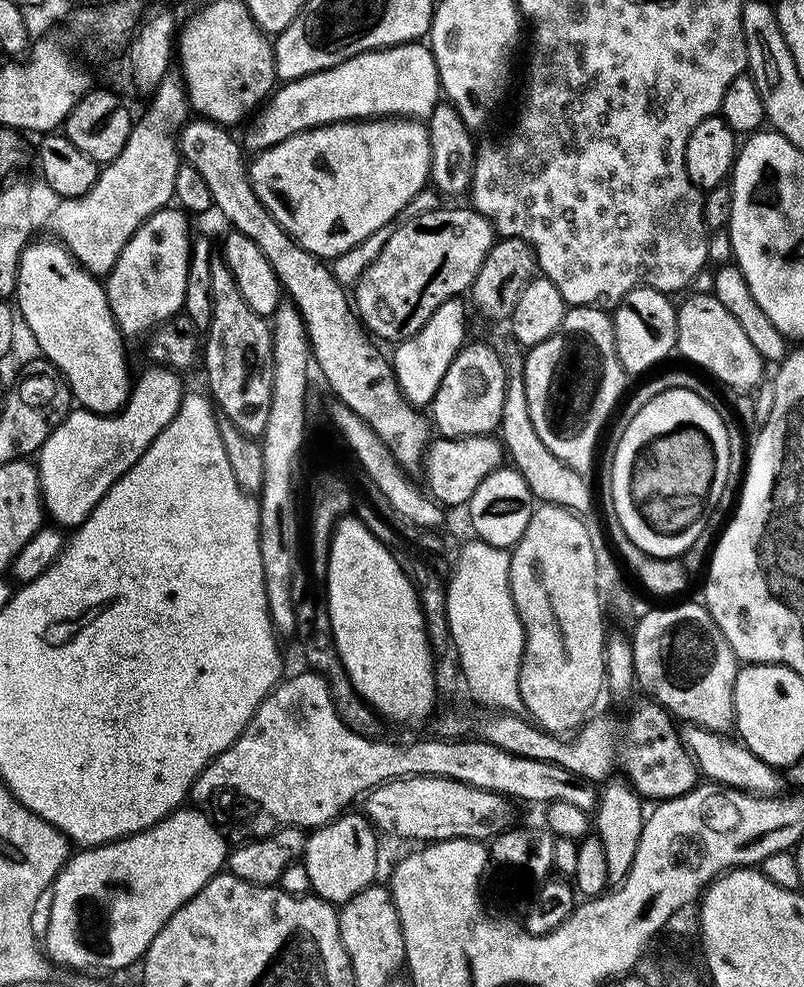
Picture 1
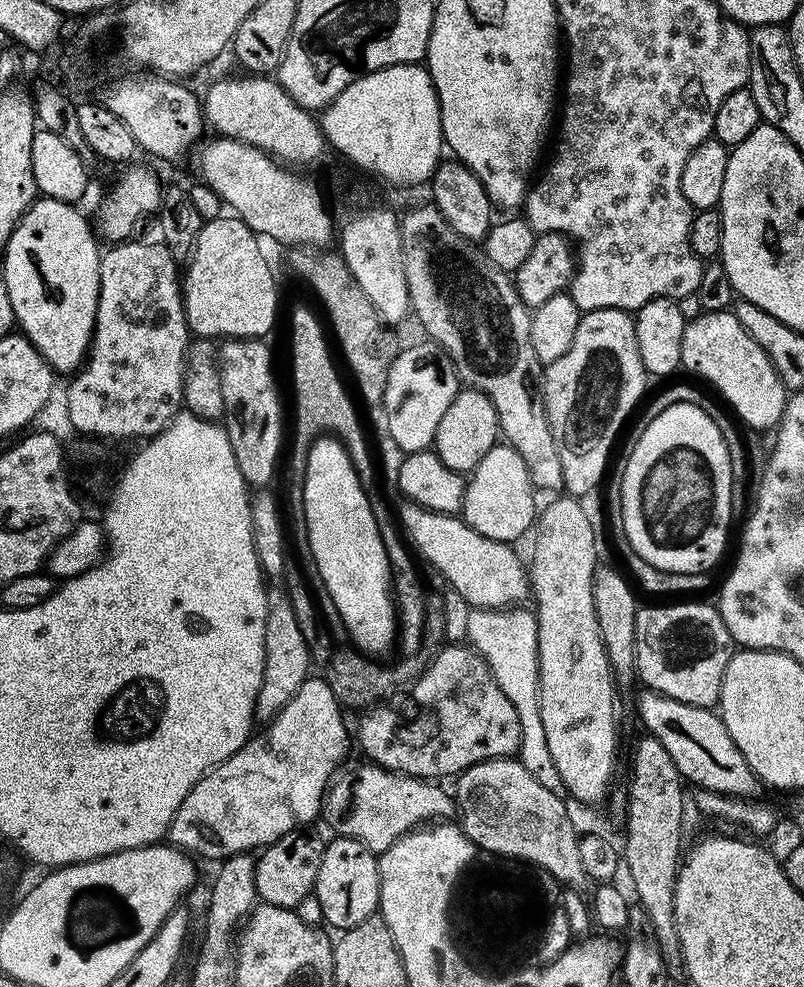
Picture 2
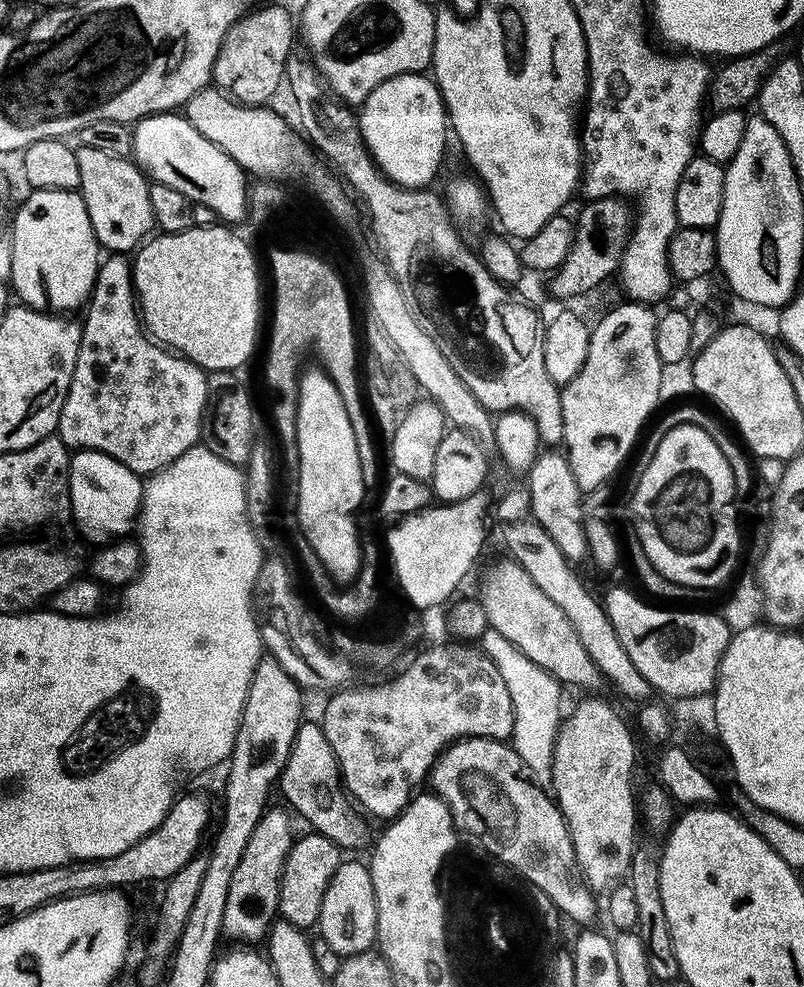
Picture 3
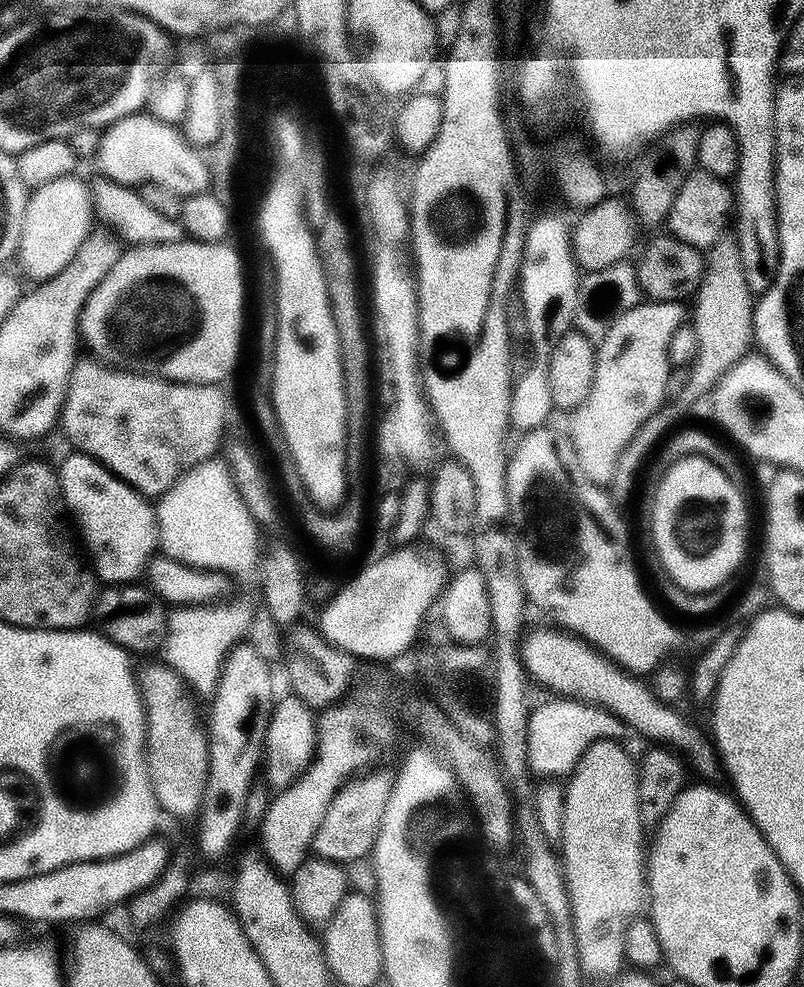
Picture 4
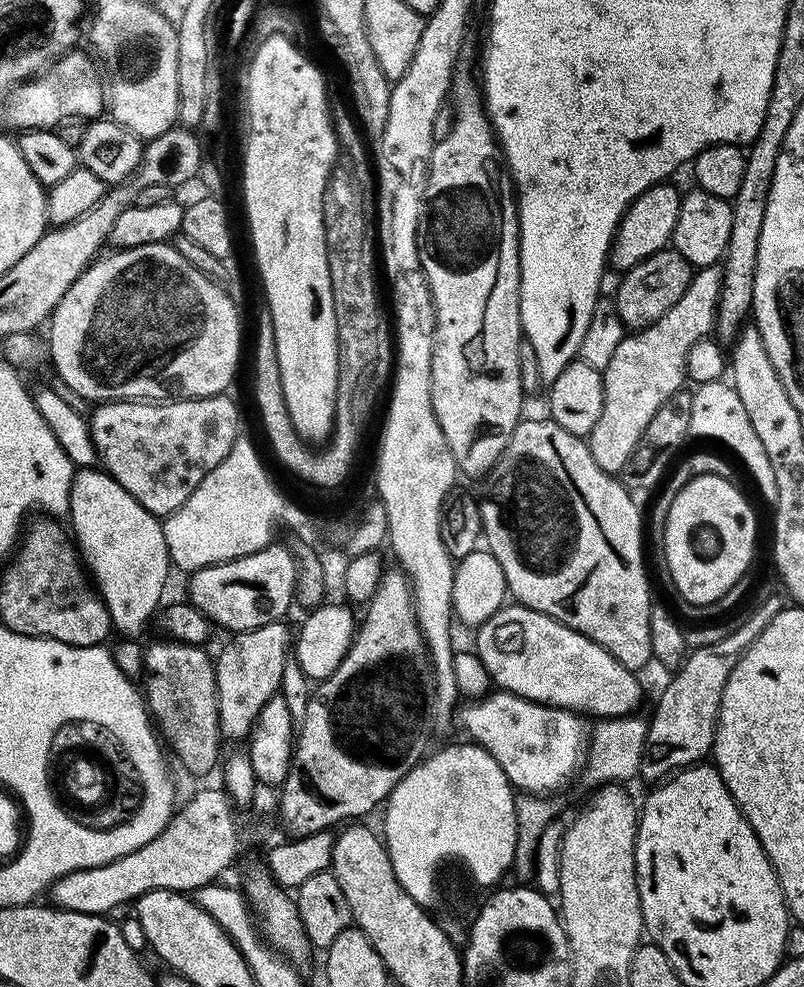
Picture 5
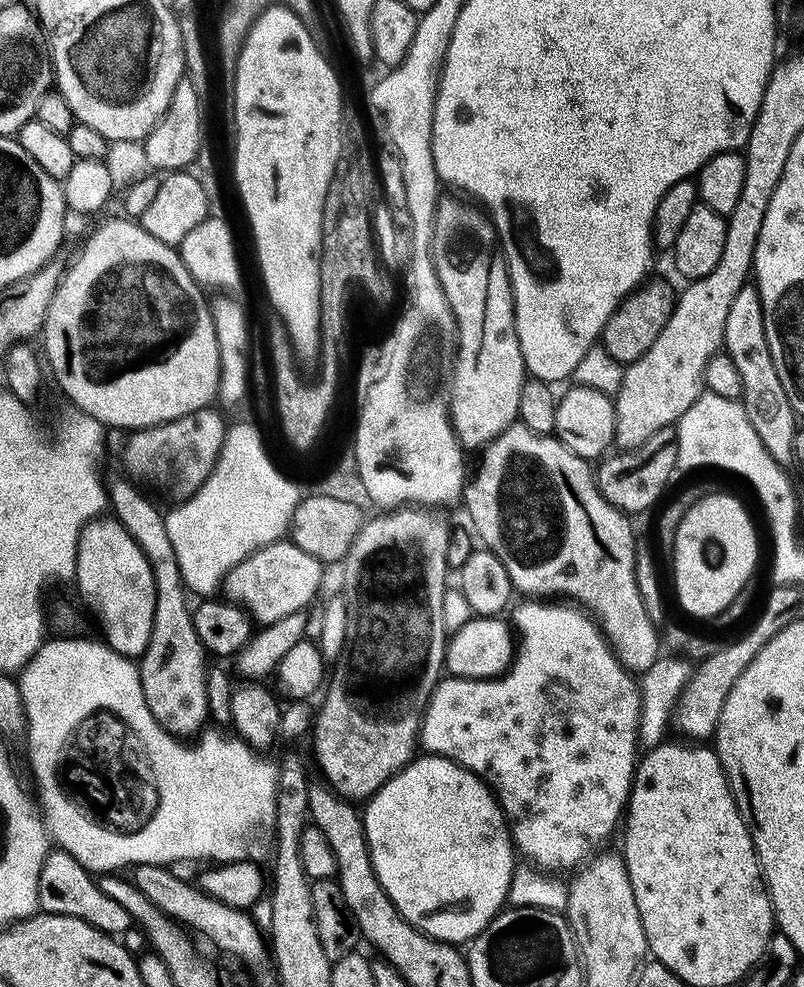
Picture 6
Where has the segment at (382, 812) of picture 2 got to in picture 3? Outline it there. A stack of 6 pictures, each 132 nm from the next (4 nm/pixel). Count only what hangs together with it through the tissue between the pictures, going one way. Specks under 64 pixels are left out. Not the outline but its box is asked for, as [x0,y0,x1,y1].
[278,723,368,850]

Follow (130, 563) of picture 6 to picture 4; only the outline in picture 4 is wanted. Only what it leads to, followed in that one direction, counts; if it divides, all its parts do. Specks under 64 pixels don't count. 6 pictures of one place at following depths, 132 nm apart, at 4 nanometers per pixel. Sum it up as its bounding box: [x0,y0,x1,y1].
[58,454,160,586]

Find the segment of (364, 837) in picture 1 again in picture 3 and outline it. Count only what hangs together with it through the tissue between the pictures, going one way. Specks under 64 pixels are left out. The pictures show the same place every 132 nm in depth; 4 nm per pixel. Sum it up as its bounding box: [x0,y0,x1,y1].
[319,859,376,958]

